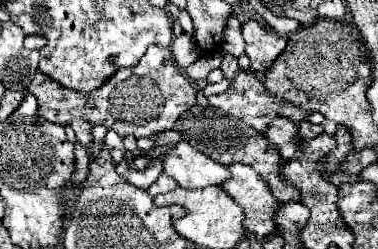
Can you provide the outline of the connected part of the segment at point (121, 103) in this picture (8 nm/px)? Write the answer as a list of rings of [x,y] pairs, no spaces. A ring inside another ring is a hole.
[[[151,45],[139,65],[115,71],[111,79],[91,93],[65,89],[41,71],[33,77],[29,93],[33,93],[39,103],[39,115],[51,123],[65,127],[73,117],[81,117],[91,125],[105,125],[121,137],[133,135],[137,139],[175,129],[175,121],[195,105],[197,95],[191,79],[175,63],[171,49],[159,45]]]

